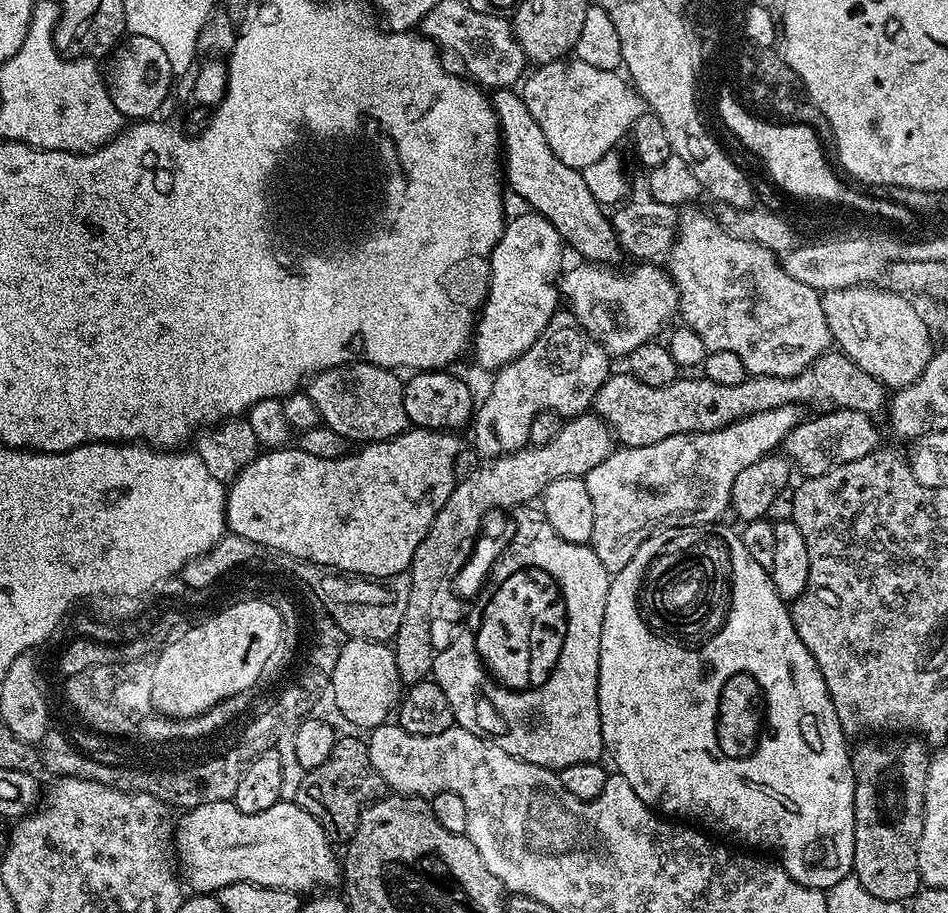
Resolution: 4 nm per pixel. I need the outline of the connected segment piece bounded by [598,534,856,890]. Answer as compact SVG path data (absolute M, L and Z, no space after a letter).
M738 534L728 536L730 550L730 566L734 573L732 581L732 599L730 601L730 617L732 621L725 623L697 652L680 652L680 648L671 648L668 644L648 636L645 623L636 615L634 593L636 586L630 584L624 596L624 588L616 588L609 583L606 594L606 610L602 618L602 642L600 643L600 665L598 666L598 710L602 718L602 738L604 747L616 763L615 771L630 786L634 786L634 794L646 802L646 806L655 810L665 818L679 818L691 822L709 833L736 832L740 840L744 840L745 849L769 848L771 855L798 882L807 888L827 890L842 882L842 878L853 875L854 862L854 770L852 769L852 752L849 737L844 735L838 716L834 710L834 702L826 690L826 682L822 678L822 670L818 670L818 662L814 662L814 654L806 650L802 638L798 638L798 630L794 630L794 622L789 605L774 590L771 571L758 566L757 560L749 554L746 546L742 546L742 538Z

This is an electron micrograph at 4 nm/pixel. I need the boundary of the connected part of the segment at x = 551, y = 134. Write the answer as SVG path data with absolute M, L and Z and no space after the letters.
M575 58L554 60L548 64L541 64L532 74L523 79L520 93L527 109L533 115L534 120L542 129L542 134L549 142L554 154L561 158L562 162L580 171L586 166L593 165L610 151L616 144L631 131L633 122L644 111L644 103L638 92L631 88L627 79L617 71L601 70L596 66L589 66Z

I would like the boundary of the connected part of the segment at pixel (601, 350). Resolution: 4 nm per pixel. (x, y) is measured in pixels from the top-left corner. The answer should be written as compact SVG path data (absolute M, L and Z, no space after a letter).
M560 310L552 317L547 330L514 362L510 362L495 373L496 381L492 384L492 396L484 400L484 405L477 407L474 419L471 421L472 444L480 458L495 458L505 456L511 452L517 452L519 448L529 443L528 435L534 418L543 412L556 412L559 416L571 418L579 416L581 412L587 412L596 403L598 390L608 381L610 369L608 369L610 357L604 347L587 329L581 327L579 320L571 311Z

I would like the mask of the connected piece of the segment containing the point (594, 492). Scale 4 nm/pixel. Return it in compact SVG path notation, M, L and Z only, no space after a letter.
M783 404L774 410L762 410L744 416L713 432L674 434L674 438L662 438L662 442L654 442L654 446L620 446L613 450L606 462L598 462L598 466L594 466L594 470L583 477L586 490L590 490L590 502L594 502L594 534L590 546L594 554L602 558L602 566L606 566L609 574L620 572L622 566L634 558L636 551L649 543L648 535L652 531L655 533L665 528L685 528L695 524L715 525L715 520L724 511L729 511L734 478L746 466L775 453L783 445L784 439L801 424L800 412L797 405Z

